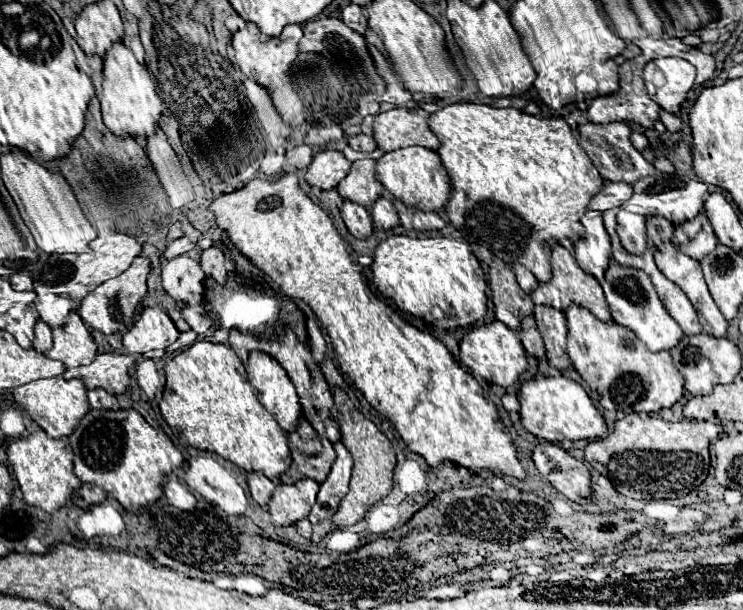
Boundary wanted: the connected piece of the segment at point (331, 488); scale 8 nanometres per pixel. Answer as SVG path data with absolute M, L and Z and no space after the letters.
M335 442L333 444L337 458L331 466L331 472L327 476L327 480L321 484L321 490L317 494L317 502L309 512L309 522L317 524L321 520L331 518L337 512L337 506L341 502L341 498L347 494L351 479L351 454L349 450L343 446L343 442Z

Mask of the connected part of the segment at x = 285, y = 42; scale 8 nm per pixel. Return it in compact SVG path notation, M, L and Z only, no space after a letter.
M247 22L247 26L243 30L239 30L239 32L233 34L233 42L231 42L231 46L235 50L233 64L237 64L241 68L241 72L249 80L257 82L259 86L263 86L269 92L269 96L271 96L277 112L281 114L281 118L287 124L293 122L295 116L303 112L303 100L299 96L299 90L293 84L293 74L291 74L291 62L299 54L299 48L297 46L299 46L301 36L303 36L301 26L293 24L293 26L287 26L281 36L271 38L267 42L261 42L259 40L259 28L253 22Z

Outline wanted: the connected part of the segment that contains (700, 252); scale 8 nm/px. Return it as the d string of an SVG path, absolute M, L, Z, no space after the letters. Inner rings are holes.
M699 214L695 220L683 222L675 226L675 234L671 242L687 256L695 260L703 260L709 252L715 250L717 238L705 214Z

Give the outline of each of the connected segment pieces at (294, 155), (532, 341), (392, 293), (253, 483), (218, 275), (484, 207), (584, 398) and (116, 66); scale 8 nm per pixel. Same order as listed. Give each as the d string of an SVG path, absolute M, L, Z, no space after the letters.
M295 146L293 150L287 152L287 162L293 166L293 168L307 168L311 164L313 159L313 152L311 152L311 146Z
M523 318L521 330L519 330L519 338L521 338L527 354L531 354L535 358L545 358L545 346L543 346L541 334L539 334L537 324L535 324L533 318Z
M389 236L373 256L373 284L401 312L443 330L457 330L481 320L487 312L487 282L469 242L433 236Z
M249 472L247 474L247 484L249 484L249 490L251 490L251 496L253 500L265 508L269 498L273 496L273 490L275 490L275 484L263 474L263 472Z
M211 246L209 250L203 250L201 254L201 268L207 276L213 276L219 284L225 284L227 270L225 270L225 256L217 246Z
M463 102L463 104L445 106L437 112L433 112L431 118L429 118L429 128L435 132L435 136L441 142L437 152L441 156L441 162L443 162L447 174L449 174L449 180L451 180L451 196L449 196L447 206L445 206L445 214L449 216L449 222L465 236L465 240L477 242L479 246L487 248L497 258L501 258L505 264L523 264L525 268L529 268L535 274L535 278L539 282L551 280L551 248L553 248L553 244L557 242L557 244L563 244L565 248L575 246L575 242L583 234L583 226L581 226L579 220L587 212L587 206L589 206L591 198L595 194L599 194L601 188L603 188L601 174L593 166L587 152L575 140L569 124L563 118L535 118L535 116L529 116L529 114L525 114L521 110L515 110L515 108L491 108L491 106L485 106L485 104L467 104L467 102Z
M533 378L525 380L519 392L521 402L521 422L523 426L537 438L547 442L561 442L561 440L597 440L607 434L607 424L603 414L591 404L591 398L577 382L569 378Z
M115 42L111 50L107 50L103 58L103 122L115 136L133 136L133 138L147 138L157 130L157 120L163 112L163 100L159 98L155 84L145 66L141 66L133 52L123 44Z

